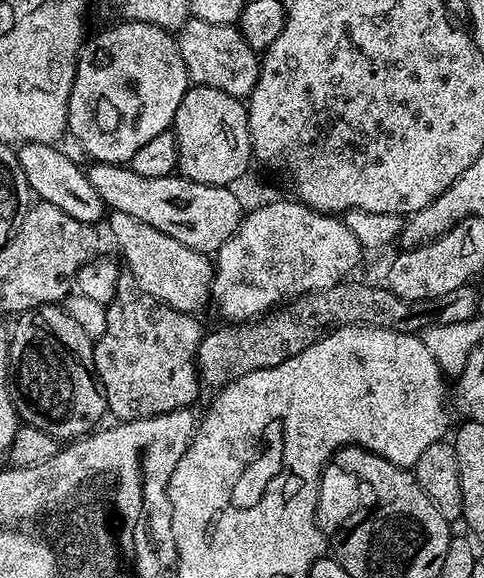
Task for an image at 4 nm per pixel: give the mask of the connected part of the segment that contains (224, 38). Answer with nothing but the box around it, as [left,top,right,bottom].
[175,19,261,98]

